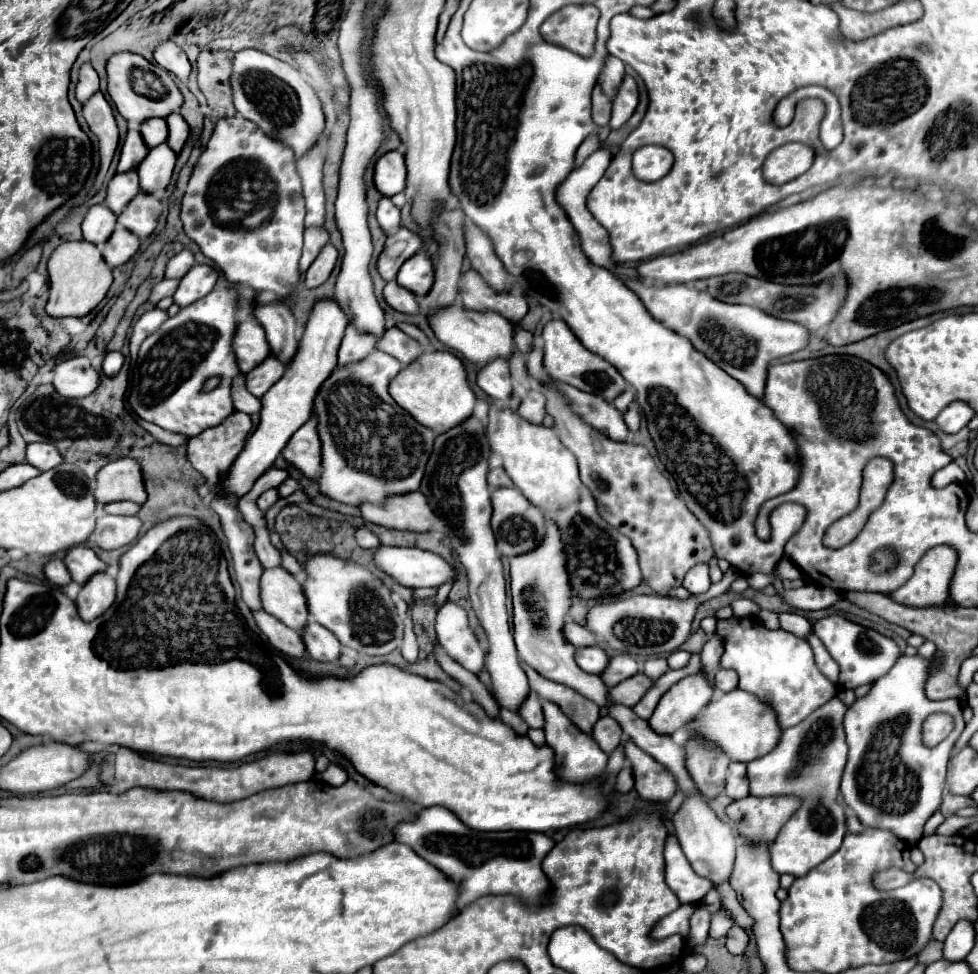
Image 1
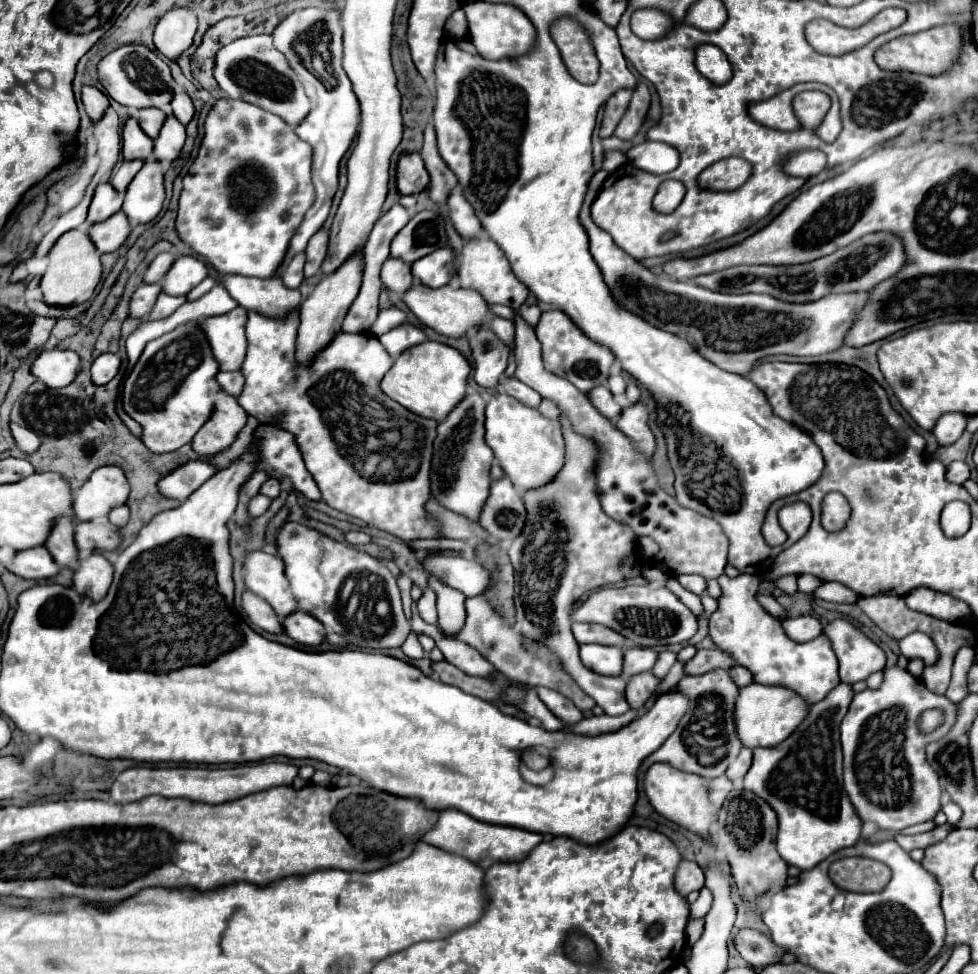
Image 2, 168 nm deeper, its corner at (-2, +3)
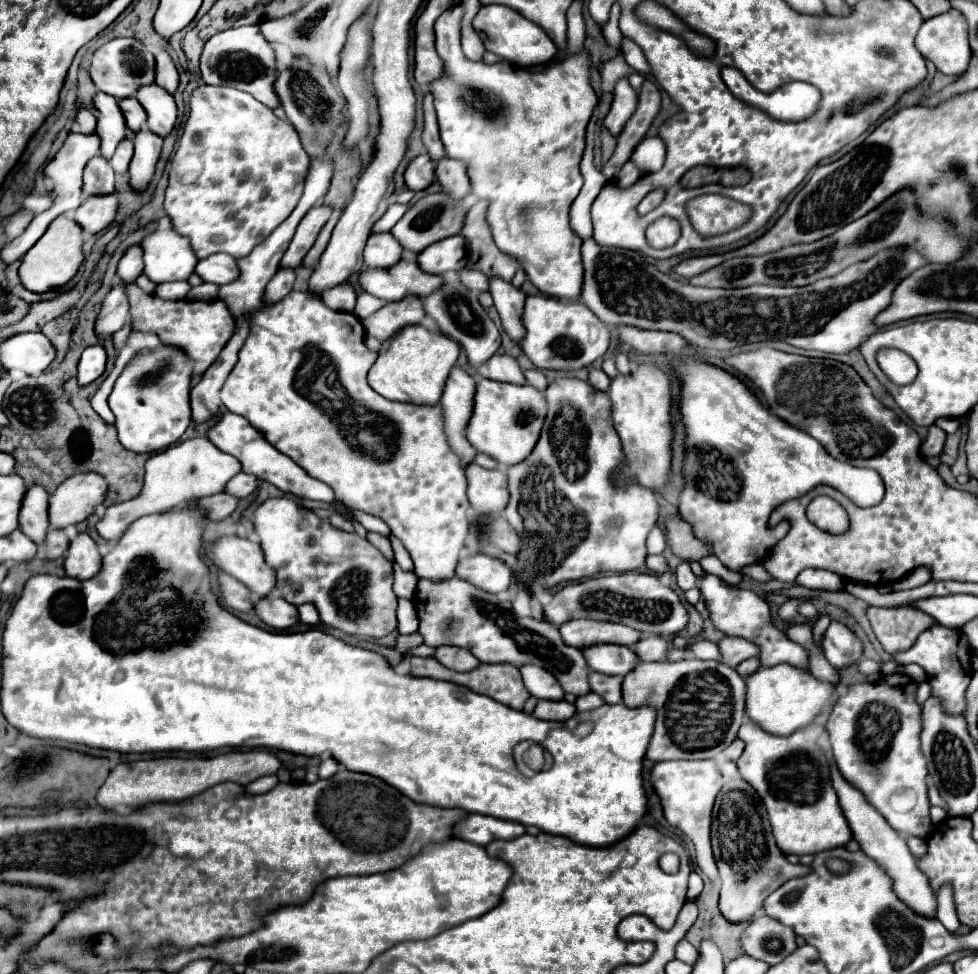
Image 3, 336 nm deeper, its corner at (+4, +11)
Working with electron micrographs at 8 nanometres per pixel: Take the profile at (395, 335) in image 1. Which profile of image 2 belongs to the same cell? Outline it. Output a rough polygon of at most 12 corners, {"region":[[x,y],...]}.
{"region":[[406,322],[378,340],[392,358],[422,344],[422,328]]}

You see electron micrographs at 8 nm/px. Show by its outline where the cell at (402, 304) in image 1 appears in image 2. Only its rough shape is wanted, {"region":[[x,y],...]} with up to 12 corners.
{"region":[[386,258],[382,284],[406,292],[414,282],[412,266],[400,258]]}

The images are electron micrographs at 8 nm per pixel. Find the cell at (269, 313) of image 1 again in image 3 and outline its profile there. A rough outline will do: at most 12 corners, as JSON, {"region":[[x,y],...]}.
{"region":[[228,254],[200,260],[194,270],[204,282],[228,284],[240,276]]}

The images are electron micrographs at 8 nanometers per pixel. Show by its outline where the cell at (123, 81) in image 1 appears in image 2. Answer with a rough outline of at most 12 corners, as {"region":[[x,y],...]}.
{"region":[[142,44],[104,56],[98,78],[112,100],[166,110],[168,64]]}

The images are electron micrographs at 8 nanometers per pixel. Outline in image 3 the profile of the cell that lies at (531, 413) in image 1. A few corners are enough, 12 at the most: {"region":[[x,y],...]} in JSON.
{"region":[[492,356],[478,372],[496,382],[526,384],[512,356]]}

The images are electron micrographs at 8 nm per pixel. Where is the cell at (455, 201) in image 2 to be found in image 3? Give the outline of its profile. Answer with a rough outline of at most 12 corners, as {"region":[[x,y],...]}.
{"region":[[440,160],[436,176],[456,200],[468,196],[470,182],[462,162]]}

